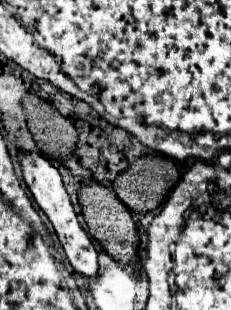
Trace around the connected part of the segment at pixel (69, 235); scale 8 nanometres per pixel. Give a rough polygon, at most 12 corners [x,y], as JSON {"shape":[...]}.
{"shape":[[24,154],[24,182],[52,222],[74,272],[98,276],[98,252],[60,172]]}

